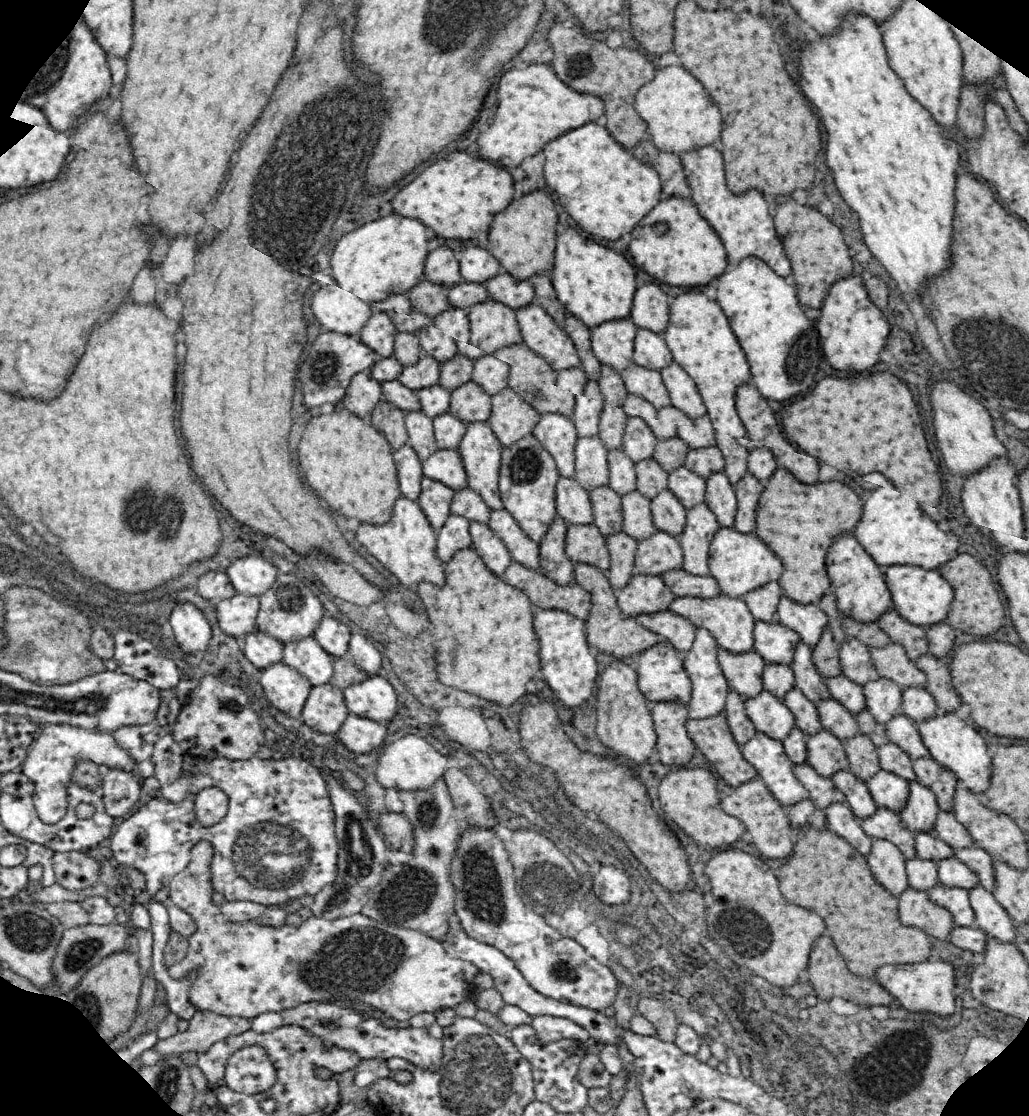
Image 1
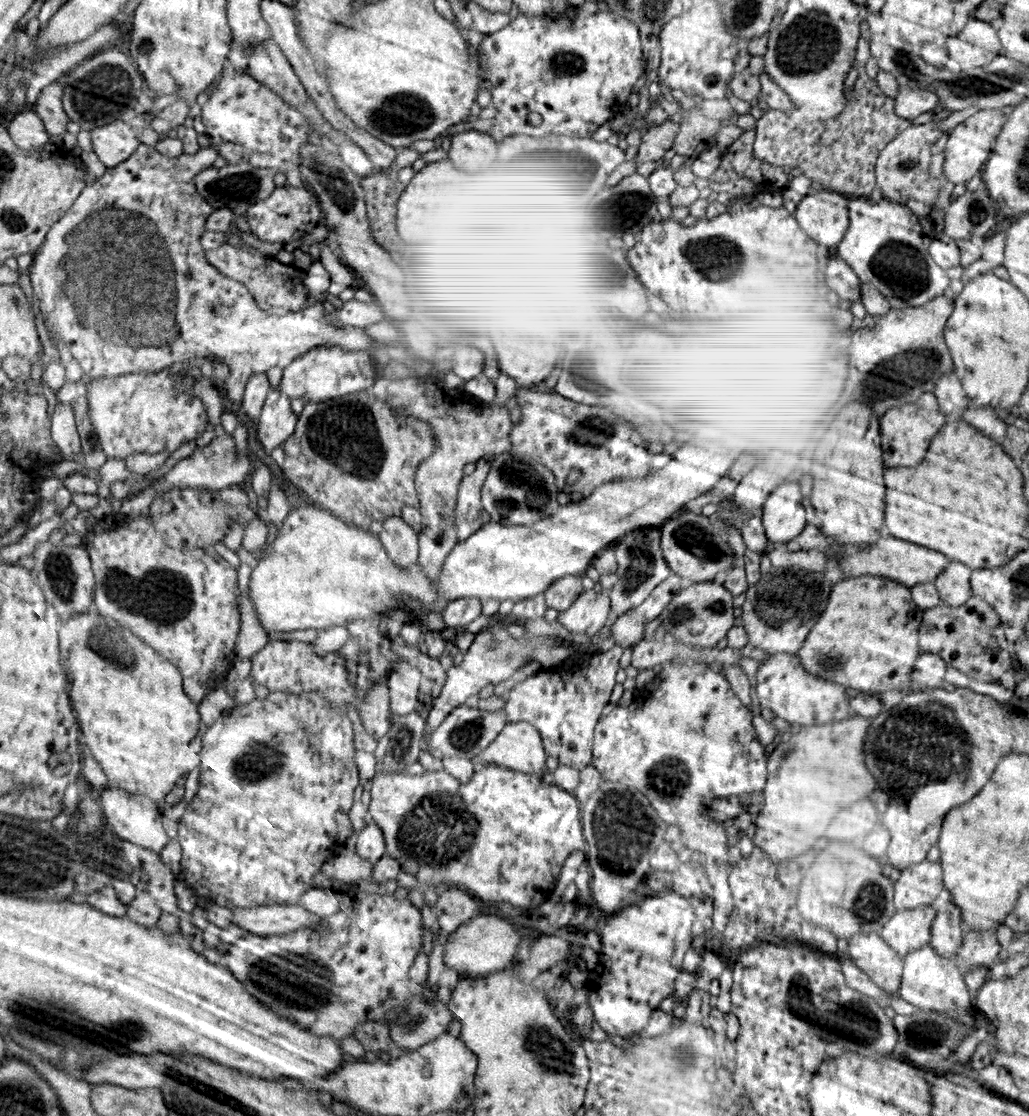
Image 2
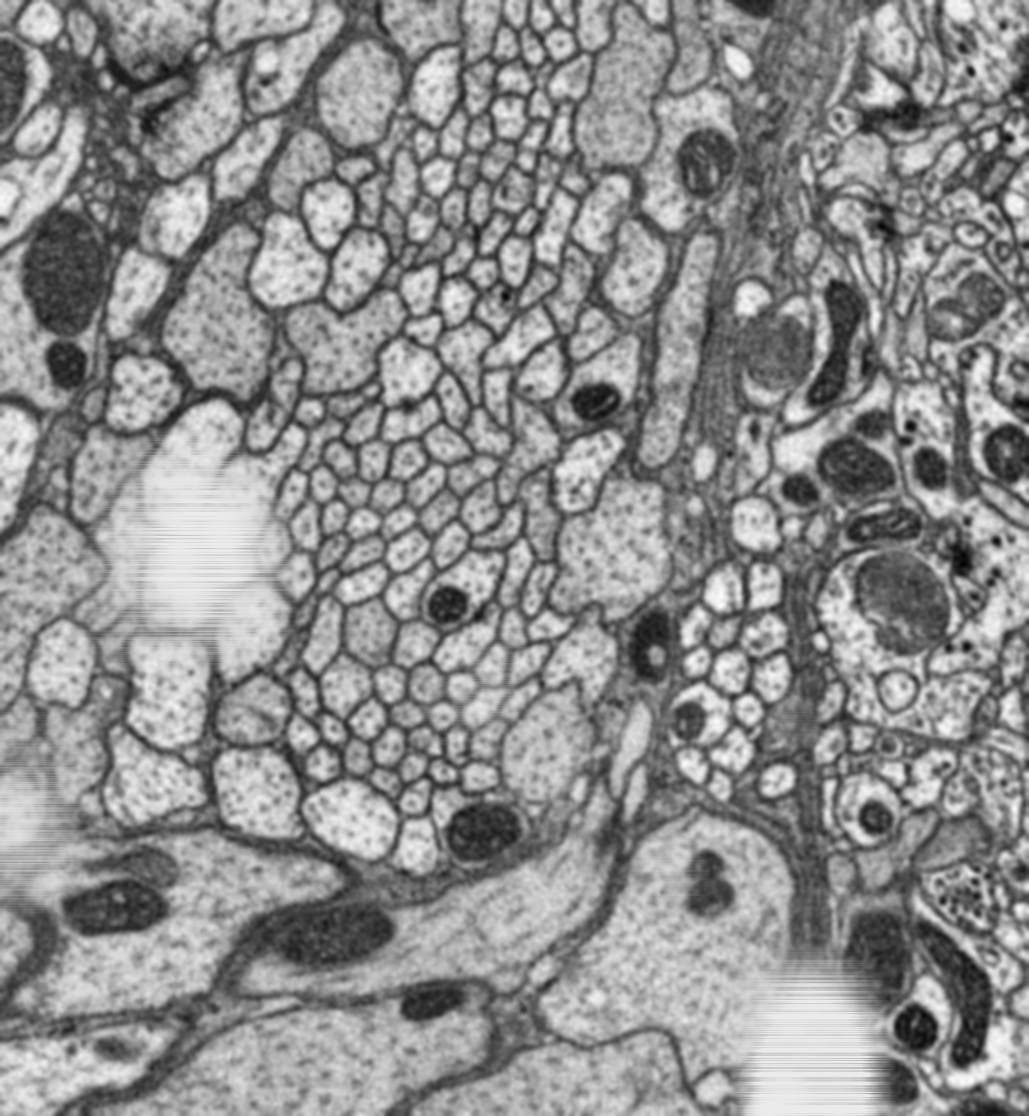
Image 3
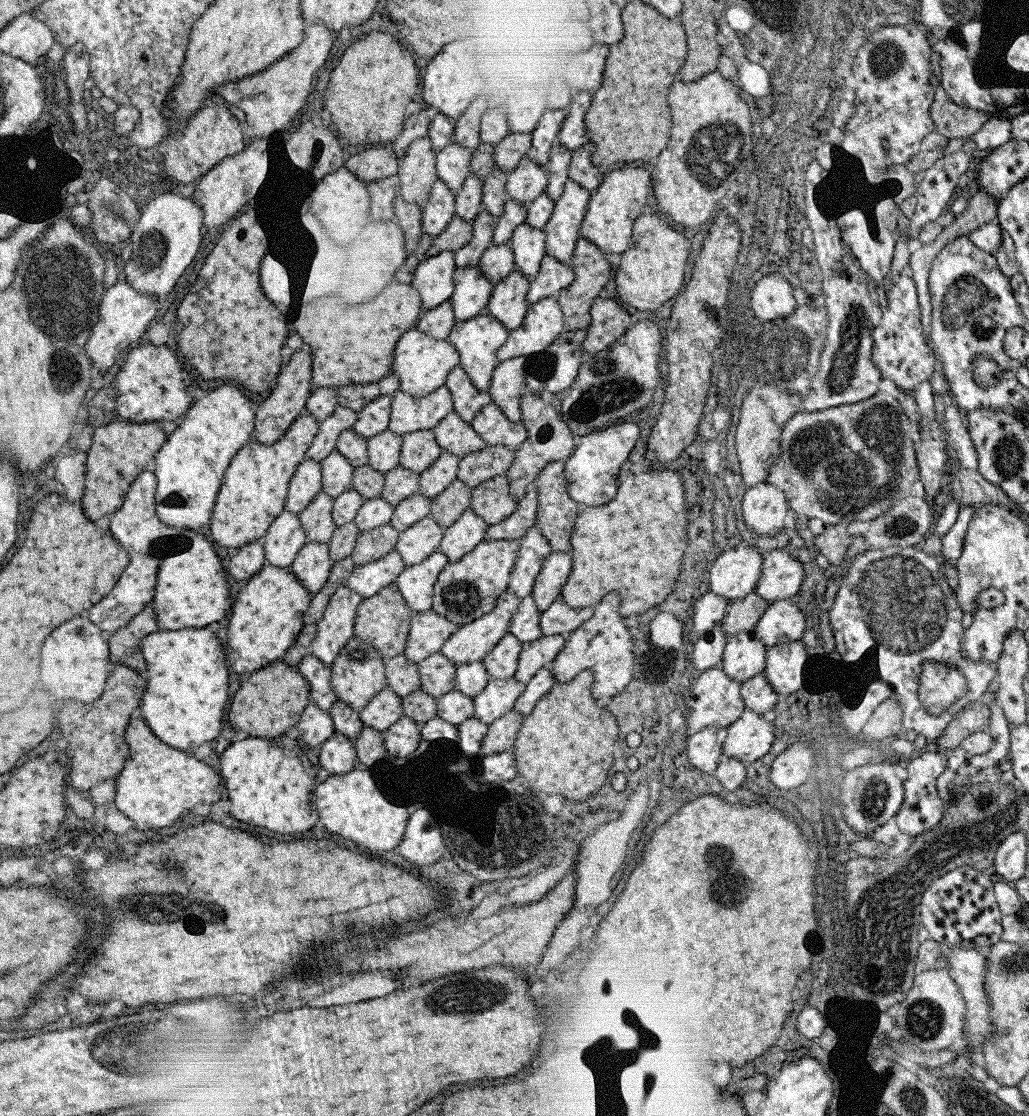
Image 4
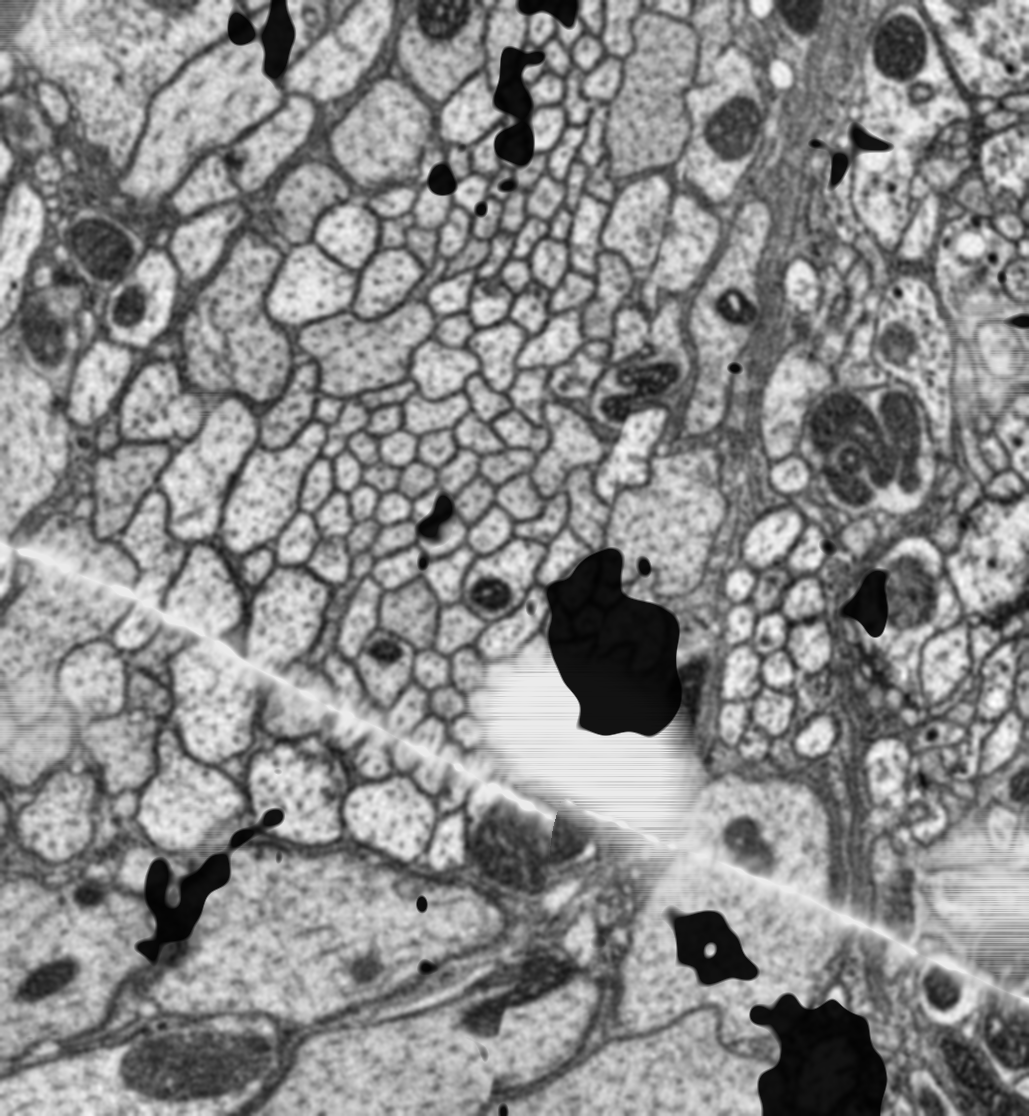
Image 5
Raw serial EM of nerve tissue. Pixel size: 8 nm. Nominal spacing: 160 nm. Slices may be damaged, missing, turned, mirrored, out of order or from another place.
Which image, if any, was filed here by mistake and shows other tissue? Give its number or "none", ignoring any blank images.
2

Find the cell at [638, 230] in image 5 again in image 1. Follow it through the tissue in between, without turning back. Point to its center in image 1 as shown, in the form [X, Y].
[766, 820]

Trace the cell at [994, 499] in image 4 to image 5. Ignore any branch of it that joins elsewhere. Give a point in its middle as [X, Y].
[965, 399]

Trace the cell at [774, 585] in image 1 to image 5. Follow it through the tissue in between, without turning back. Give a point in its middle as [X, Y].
[453, 331]

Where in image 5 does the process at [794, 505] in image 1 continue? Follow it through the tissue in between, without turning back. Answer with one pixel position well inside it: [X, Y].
[361, 356]

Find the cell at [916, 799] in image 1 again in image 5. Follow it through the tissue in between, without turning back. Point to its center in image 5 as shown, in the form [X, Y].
[546, 90]

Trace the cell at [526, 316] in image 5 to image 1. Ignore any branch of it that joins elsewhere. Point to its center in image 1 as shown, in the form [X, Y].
[741, 672]

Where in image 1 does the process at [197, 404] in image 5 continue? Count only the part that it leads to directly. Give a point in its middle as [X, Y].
[853, 334]

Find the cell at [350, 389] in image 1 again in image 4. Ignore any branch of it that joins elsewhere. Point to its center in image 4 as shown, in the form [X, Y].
[495, 769]

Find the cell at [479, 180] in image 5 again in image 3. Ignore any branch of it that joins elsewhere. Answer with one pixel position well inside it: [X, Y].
[438, 175]

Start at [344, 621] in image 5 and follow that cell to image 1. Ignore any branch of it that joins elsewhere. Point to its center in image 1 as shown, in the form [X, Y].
[551, 342]

